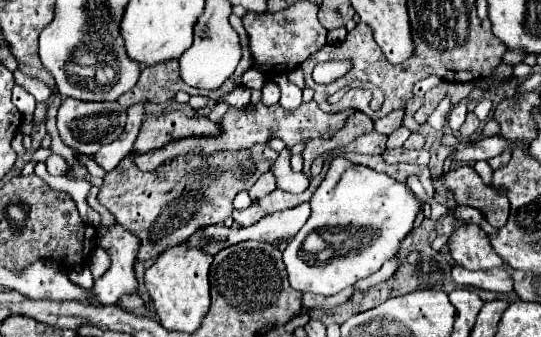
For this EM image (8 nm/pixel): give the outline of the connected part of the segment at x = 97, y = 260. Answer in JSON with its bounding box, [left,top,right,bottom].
[88,247,110,279]

